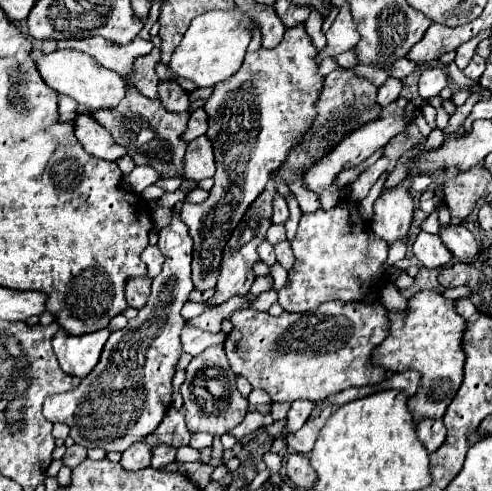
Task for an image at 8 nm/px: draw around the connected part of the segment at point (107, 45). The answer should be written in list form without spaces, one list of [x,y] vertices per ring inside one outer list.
[[[87,37],[87,39],[71,39],[57,41],[57,49],[77,49],[91,55],[99,65],[117,71],[121,77],[131,73],[133,59],[139,55],[147,55],[153,49],[151,41],[135,37],[129,45],[117,45],[103,37]]]

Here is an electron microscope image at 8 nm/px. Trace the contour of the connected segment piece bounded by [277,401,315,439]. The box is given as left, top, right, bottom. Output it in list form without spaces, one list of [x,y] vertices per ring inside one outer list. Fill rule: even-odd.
[[[295,401],[295,403],[291,403],[291,409],[289,409],[289,413],[285,417],[287,419],[285,421],[285,431],[279,433],[277,439],[285,439],[289,433],[299,431],[303,427],[303,423],[307,421],[313,405],[315,405],[313,401]]]

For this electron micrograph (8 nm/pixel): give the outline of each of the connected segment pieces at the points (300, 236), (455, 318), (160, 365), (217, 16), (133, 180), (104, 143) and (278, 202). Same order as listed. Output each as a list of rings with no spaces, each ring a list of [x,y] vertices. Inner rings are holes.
[[[341,201],[329,211],[319,209],[311,215],[303,215],[299,221],[299,227],[297,227],[295,241],[291,243],[297,259],[295,259],[293,269],[289,271],[289,285],[285,285],[279,291],[281,307],[285,311],[305,313],[305,311],[319,307],[319,303],[323,303],[323,301],[333,301],[333,299],[341,299],[345,303],[347,301],[361,301],[365,295],[377,293],[381,289],[381,285],[385,283],[385,273],[379,267],[385,261],[389,247],[383,239],[377,239],[377,237],[373,241],[369,241],[369,237],[365,235],[365,227],[367,227],[367,223],[359,215],[357,203],[353,203],[353,201]],[[373,275],[377,277],[375,281],[371,281]]]
[[[419,291],[409,299],[405,311],[387,311],[389,335],[371,353],[371,363],[383,367],[387,373],[399,373],[415,369],[421,373],[419,391],[409,397],[407,407],[413,413],[415,425],[423,419],[441,419],[447,405],[455,397],[463,381],[463,319],[453,307],[453,301],[443,299],[435,291]]]
[[[173,211],[171,221],[159,231],[157,247],[163,251],[165,263],[161,273],[153,279],[149,303],[135,319],[129,319],[123,329],[111,333],[99,363],[75,391],[51,395],[43,403],[45,419],[69,425],[73,441],[83,447],[101,447],[107,453],[125,451],[131,443],[149,435],[171,405],[171,381],[179,355],[183,353],[179,341],[179,333],[185,325],[181,307],[193,291],[193,243],[179,211]]]
[[[241,9],[235,11],[209,11],[199,17],[195,17],[183,35],[183,41],[173,51],[167,67],[175,73],[175,77],[187,79],[195,83],[197,87],[213,87],[215,83],[229,79],[243,63],[247,45],[251,41],[251,31],[247,31],[247,25],[255,21],[245,15]]]
[[[143,165],[143,167],[135,167],[129,175],[123,175],[123,183],[121,183],[121,185],[123,185],[125,189],[129,189],[129,191],[141,193],[145,187],[153,185],[153,183],[159,181],[159,179],[161,179],[161,175],[159,175],[155,169]]]
[[[77,113],[73,125],[75,137],[91,155],[107,161],[115,161],[125,155],[123,147],[119,147],[115,139],[111,139],[111,133],[105,127],[99,127],[99,123],[95,123],[95,119],[91,119],[89,113]]]
[[[276,193],[273,200],[273,214],[271,217],[272,224],[285,224],[289,218],[289,210],[284,197]]]

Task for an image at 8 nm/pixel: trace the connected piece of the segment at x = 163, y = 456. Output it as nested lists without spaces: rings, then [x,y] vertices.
[[[159,445],[153,449],[153,459],[151,459],[151,467],[155,469],[163,469],[169,463],[175,461],[175,447],[169,445]]]

